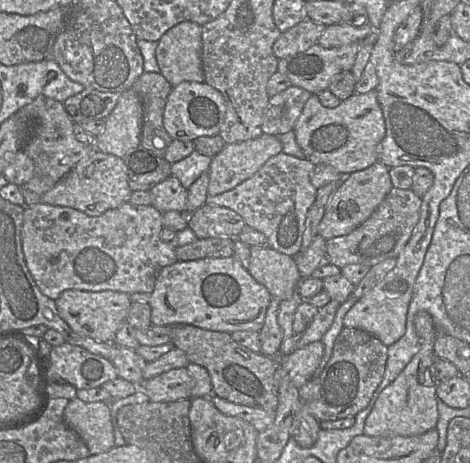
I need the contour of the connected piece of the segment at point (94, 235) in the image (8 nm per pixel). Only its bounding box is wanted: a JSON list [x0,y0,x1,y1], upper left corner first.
[21,202,178,300]

